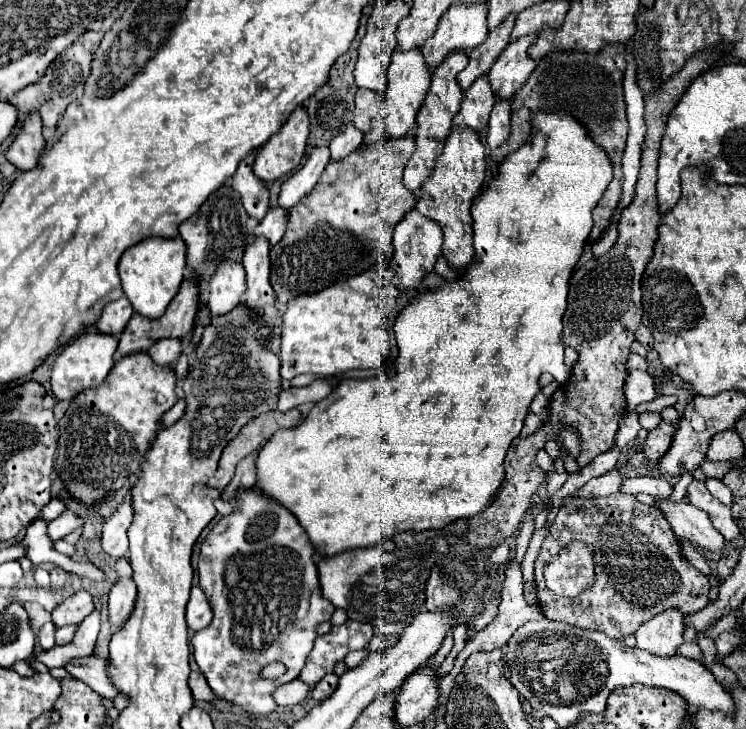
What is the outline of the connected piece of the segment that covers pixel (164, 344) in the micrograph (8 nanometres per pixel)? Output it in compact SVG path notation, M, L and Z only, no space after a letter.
M158 340L158 344L154 344L148 350L148 354L156 360L156 364L170 366L170 368L174 368L180 352L182 352L180 340Z

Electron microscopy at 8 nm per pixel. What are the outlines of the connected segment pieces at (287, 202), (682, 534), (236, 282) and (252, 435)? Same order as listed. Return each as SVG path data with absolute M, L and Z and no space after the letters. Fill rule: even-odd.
M326 146L322 148L314 148L308 156L308 160L300 166L300 170L296 170L284 184L280 190L280 206L282 208L292 208L294 204L298 204L318 182L318 178L322 176L326 164L330 162L330 150Z
M654 498L656 508L666 516L670 528L678 538L688 540L692 546L704 550L722 550L724 536L712 526L706 512L694 508L690 502L674 502L666 498Z
M240 262L220 264L218 272L214 272L214 280L210 280L210 296L208 308L212 316L228 314L246 292L246 274Z
M296 408L288 410L288 412L278 412L278 410L270 410L266 414L260 414L256 420L248 422L240 434L224 448L222 458L218 462L218 470L216 474L206 482L210 488L216 490L224 490L236 470L236 464L248 456L250 452L262 448L262 444L266 444L270 440L270 436L276 430L282 428L294 428L300 422L300 412Z

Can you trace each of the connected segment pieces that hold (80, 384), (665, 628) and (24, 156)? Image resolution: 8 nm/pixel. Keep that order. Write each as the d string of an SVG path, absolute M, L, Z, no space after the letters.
M84 332L72 344L68 344L54 360L52 366L52 392L58 400L72 400L78 392L102 384L108 372L114 366L114 354L118 348L118 340L114 336L106 336L100 332Z
M668 608L666 612L656 614L634 634L638 640L636 646L656 656L674 656L678 646L684 642L682 616L684 614L678 612L678 608Z
M30 112L30 116L26 116L18 136L14 138L12 146L8 148L6 158L18 170L32 170L38 164L42 148L44 148L42 120L40 120L38 112Z

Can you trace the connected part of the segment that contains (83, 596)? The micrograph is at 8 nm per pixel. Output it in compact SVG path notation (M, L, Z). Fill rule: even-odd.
M78 590L70 598L66 598L62 604L58 604L52 612L52 620L56 626L68 626L68 624L80 624L88 614L94 612L94 602L90 592Z

